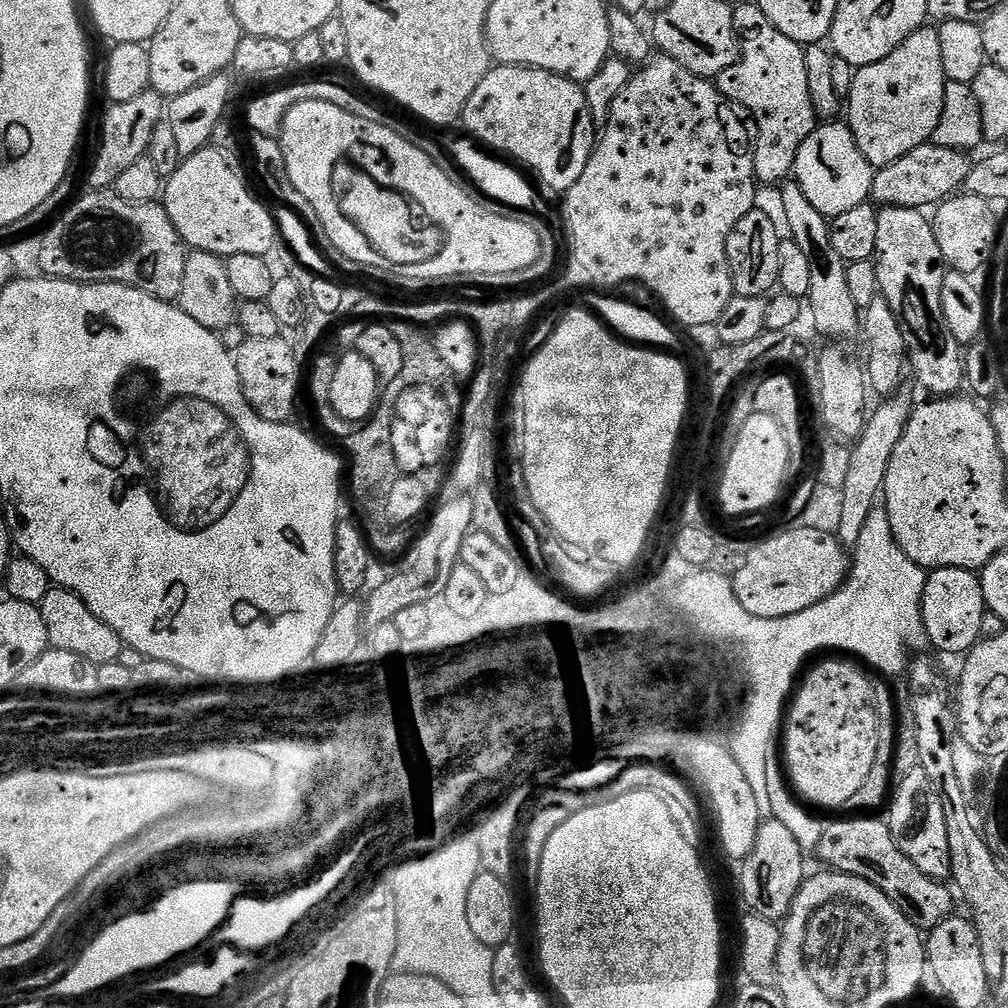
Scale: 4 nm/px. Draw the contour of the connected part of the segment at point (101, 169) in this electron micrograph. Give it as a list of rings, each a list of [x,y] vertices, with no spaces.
[[[151,90],[130,98],[130,102],[112,104],[104,116],[104,125],[100,128],[100,149],[96,152],[96,161],[88,172],[88,180],[93,189],[108,190],[115,185],[118,174],[123,174],[133,162],[146,155],[150,138],[154,130],[165,119],[166,100]]]

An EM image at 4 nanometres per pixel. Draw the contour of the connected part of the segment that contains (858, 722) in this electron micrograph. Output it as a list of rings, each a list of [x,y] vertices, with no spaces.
[[[848,658],[840,659],[844,660],[824,660],[807,669],[808,677],[806,672],[791,697],[786,712],[786,731],[782,736],[782,756],[785,761],[788,759],[786,776],[791,787],[820,808],[843,809],[847,806],[850,798],[854,798],[854,794],[858,794],[859,788],[866,783],[874,758],[878,758],[878,710],[874,702],[873,677],[868,677],[869,673],[859,663]]]

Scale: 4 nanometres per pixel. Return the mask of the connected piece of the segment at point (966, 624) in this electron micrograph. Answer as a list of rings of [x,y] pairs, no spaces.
[[[937,568],[928,572],[928,581],[920,603],[920,623],[923,635],[940,652],[963,657],[979,644],[982,618],[986,609],[979,575],[967,568]]]

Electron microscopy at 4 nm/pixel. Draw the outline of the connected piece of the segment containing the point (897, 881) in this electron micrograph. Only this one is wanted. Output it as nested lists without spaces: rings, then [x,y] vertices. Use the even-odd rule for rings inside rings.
[[[852,818],[856,820],[836,820],[827,825],[818,842],[815,855],[825,860],[829,869],[845,872],[851,876],[861,876],[866,882],[878,886],[915,928],[931,930],[937,928],[942,921],[953,915],[952,892],[947,883],[930,878],[898,850],[887,823],[880,820],[864,820],[868,818]]]

